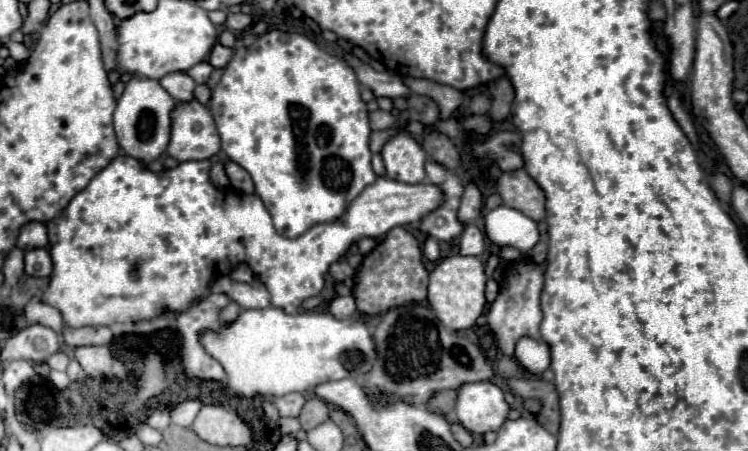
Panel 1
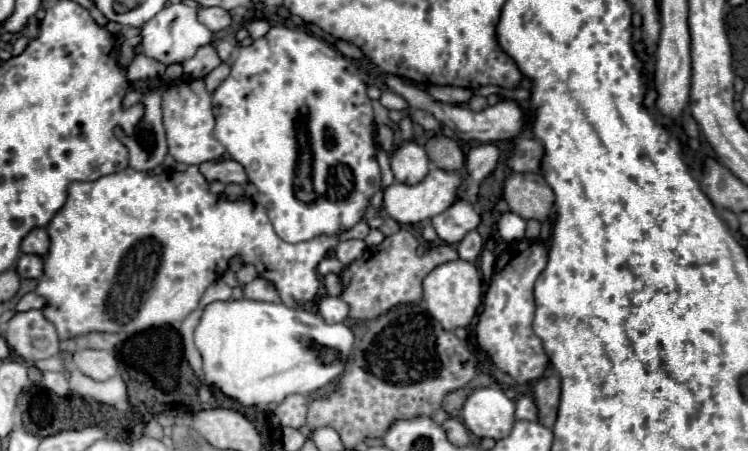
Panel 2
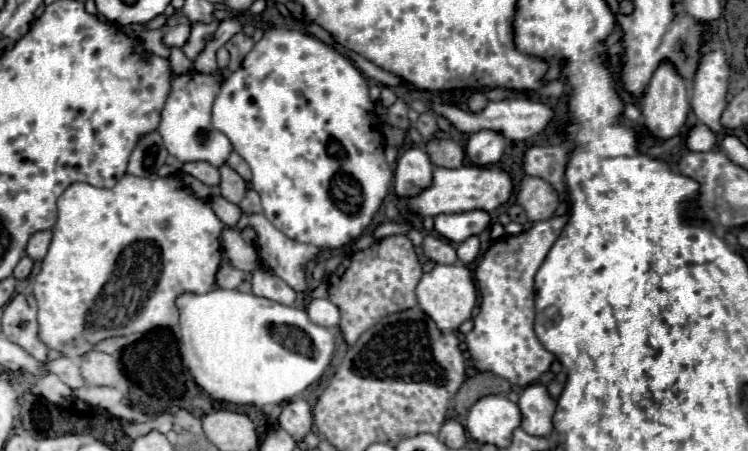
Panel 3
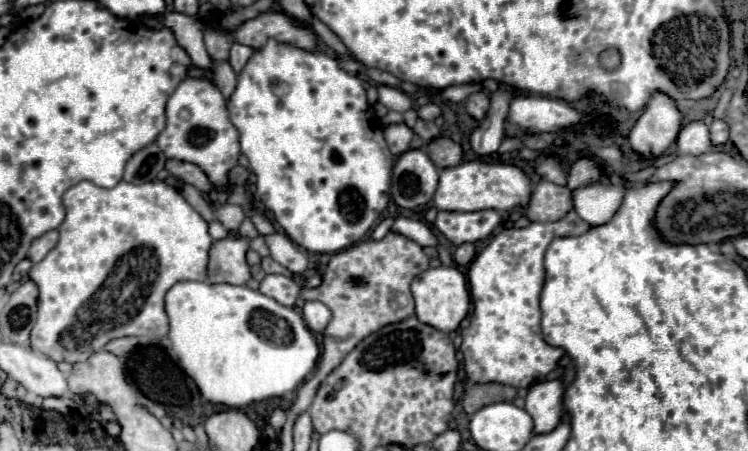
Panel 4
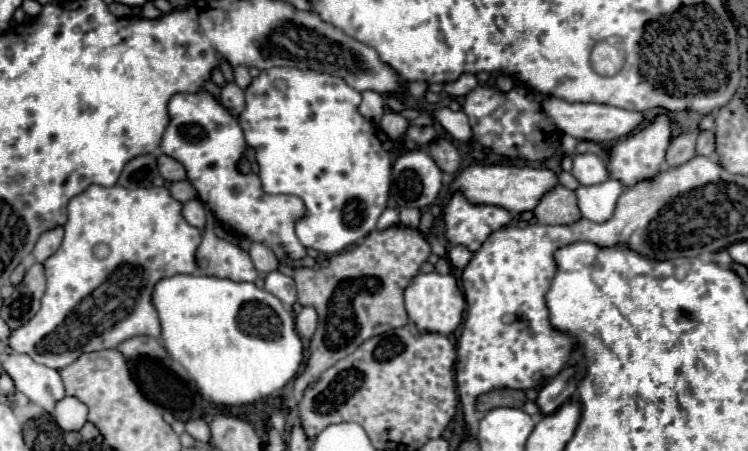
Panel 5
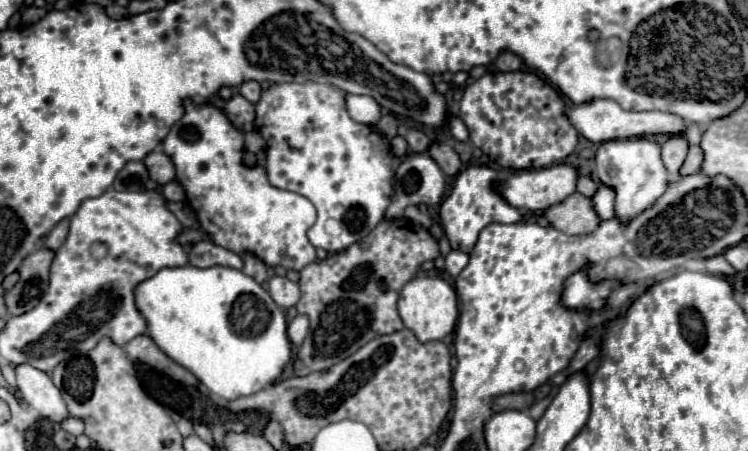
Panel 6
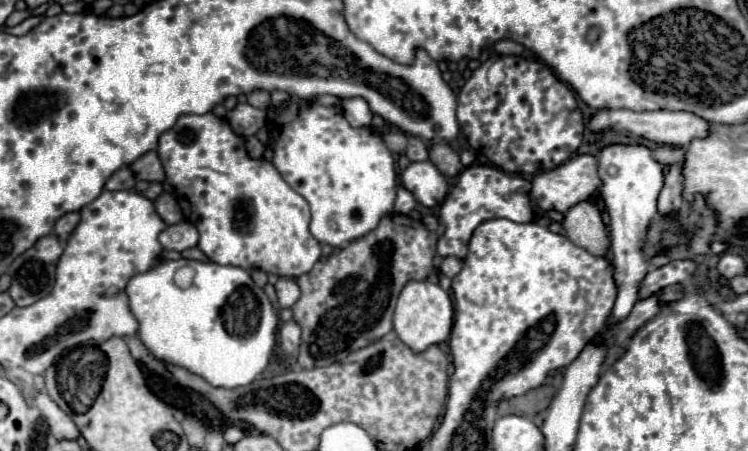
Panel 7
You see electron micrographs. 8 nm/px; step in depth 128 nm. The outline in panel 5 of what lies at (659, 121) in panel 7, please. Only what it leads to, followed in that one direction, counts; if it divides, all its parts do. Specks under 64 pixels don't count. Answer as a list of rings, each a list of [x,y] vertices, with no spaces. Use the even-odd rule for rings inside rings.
[[[546,98],[540,102],[540,110],[542,114],[546,114],[554,126],[564,132],[570,134],[578,140],[592,140],[592,142],[612,142],[616,138],[628,136],[640,122],[642,122],[642,114],[640,112],[630,112],[630,110],[622,110],[622,108],[614,108],[614,106],[604,106],[604,104],[572,104],[560,98]]]

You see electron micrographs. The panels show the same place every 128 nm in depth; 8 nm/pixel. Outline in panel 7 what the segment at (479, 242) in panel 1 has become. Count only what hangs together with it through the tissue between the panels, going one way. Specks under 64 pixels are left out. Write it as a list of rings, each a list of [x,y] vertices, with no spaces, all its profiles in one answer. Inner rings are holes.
[[[446,256],[446,258],[440,262],[440,270],[442,270],[448,278],[454,278],[454,276],[462,270],[462,260],[456,258],[456,256]]]

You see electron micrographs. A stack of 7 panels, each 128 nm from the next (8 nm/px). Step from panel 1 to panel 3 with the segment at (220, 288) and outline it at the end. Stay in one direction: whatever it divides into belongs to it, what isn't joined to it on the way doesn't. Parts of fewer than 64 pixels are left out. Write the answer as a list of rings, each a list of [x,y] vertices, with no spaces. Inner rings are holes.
[[[266,270],[254,272],[252,292],[256,296],[264,296],[264,298],[270,298],[270,300],[286,304],[286,306],[292,306],[296,300],[296,292],[284,280],[280,280],[276,274],[266,272]]]

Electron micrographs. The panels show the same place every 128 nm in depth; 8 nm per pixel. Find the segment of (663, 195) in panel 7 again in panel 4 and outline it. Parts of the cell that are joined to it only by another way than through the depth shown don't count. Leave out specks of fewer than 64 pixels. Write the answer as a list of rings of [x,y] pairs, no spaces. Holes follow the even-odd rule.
[[[714,120],[714,122],[710,124],[710,138],[712,138],[712,144],[716,144],[716,146],[728,142],[728,138],[730,138],[730,128],[728,128],[726,120]]]

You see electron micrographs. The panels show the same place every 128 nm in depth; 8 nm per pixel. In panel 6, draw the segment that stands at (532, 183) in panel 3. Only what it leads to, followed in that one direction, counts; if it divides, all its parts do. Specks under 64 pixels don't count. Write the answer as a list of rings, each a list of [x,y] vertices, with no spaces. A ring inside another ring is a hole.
[[[574,192],[566,200],[552,204],[544,210],[544,218],[560,232],[568,234],[584,234],[592,232],[600,218],[594,214],[592,204],[586,196]]]

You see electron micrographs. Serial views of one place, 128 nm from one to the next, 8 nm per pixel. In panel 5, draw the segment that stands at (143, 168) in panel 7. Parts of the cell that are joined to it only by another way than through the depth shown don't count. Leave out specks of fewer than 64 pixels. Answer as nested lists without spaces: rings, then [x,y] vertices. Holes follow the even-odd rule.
[[[160,154],[158,156],[158,172],[164,180],[168,182],[180,182],[180,180],[188,180],[186,178],[186,172],[184,172],[184,166],[178,162],[178,160],[172,160],[170,156],[164,156]]]

